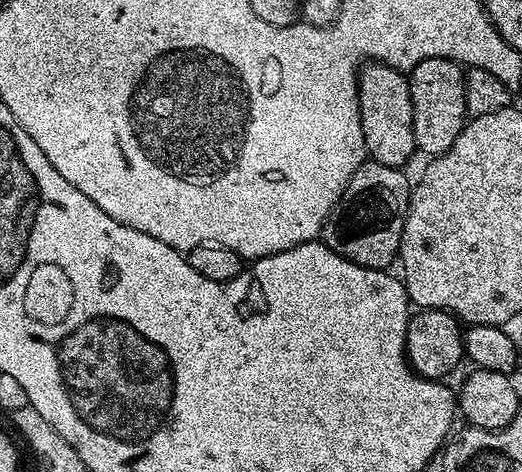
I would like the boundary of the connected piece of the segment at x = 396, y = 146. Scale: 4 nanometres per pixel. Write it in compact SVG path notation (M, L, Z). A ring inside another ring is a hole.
M362 65L357 80L357 95L366 155L379 164L404 167L406 165L404 162L417 150L408 77L390 66Z

